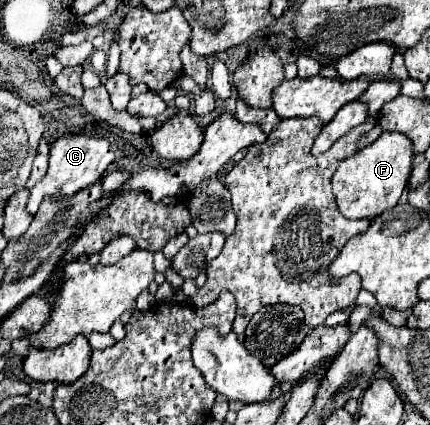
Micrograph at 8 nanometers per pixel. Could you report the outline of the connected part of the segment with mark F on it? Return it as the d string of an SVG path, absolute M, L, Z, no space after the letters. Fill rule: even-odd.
M382 132L382 136L370 146L356 152L352 158L346 158L332 176L332 190L338 210L346 218L376 218L384 210L394 208L408 188L412 156L412 142L408 142L404 134Z

